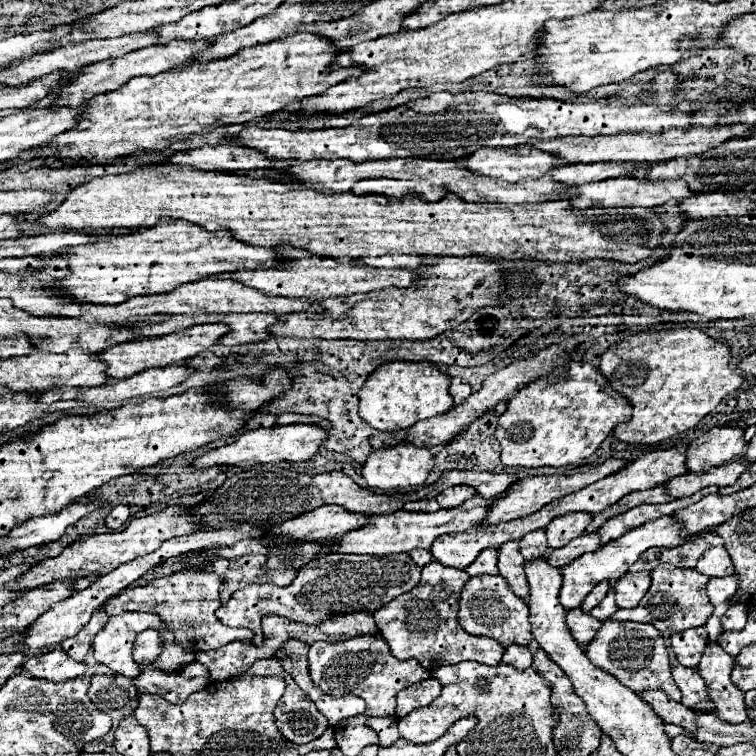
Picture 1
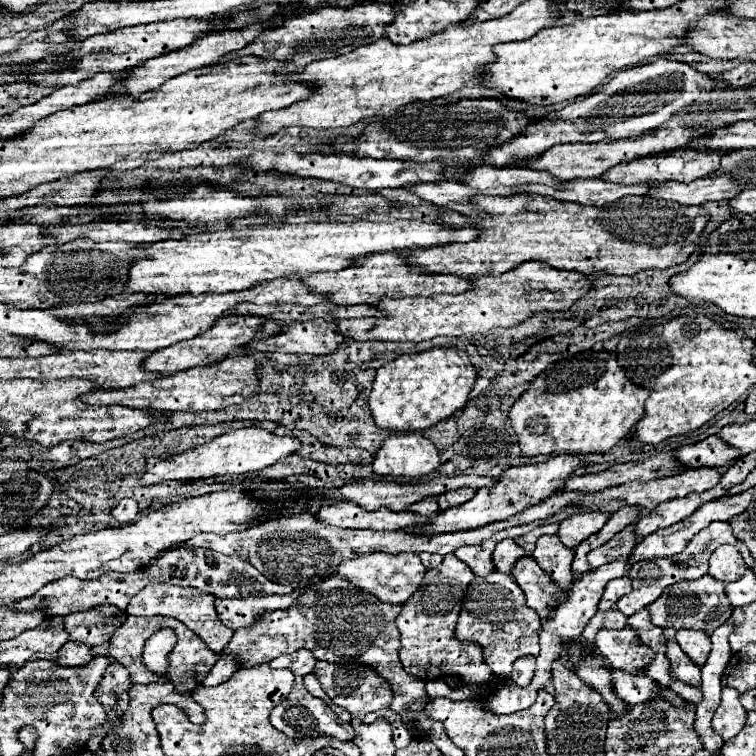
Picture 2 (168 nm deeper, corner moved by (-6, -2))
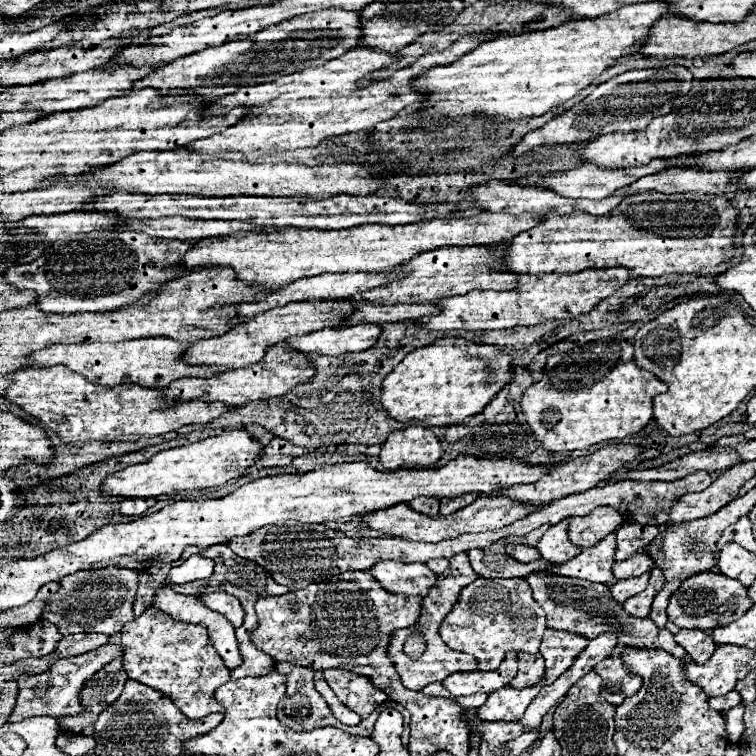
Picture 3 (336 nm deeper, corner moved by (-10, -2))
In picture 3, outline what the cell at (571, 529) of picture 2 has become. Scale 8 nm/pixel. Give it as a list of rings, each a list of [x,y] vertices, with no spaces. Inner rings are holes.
[[[600,506],[592,510],[588,516],[574,516],[570,518],[568,536],[572,544],[580,548],[594,546],[596,542],[604,540],[608,534],[612,534],[620,524],[624,522],[622,514],[614,510],[612,506]]]

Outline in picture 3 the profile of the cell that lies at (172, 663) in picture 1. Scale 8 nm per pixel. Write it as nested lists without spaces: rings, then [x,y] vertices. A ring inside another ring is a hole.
[[[150,606],[140,618],[128,622],[120,634],[128,678],[164,692],[190,720],[204,718],[212,712],[224,714],[224,708],[214,700],[214,692],[230,680],[230,670],[210,644],[206,626],[176,622]]]

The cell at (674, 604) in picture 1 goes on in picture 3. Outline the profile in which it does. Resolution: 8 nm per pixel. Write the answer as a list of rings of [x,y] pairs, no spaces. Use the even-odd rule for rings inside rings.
[[[702,572],[688,578],[670,598],[668,618],[678,628],[700,628],[714,630],[718,626],[726,626],[738,620],[746,610],[752,608],[752,600],[748,598],[748,588],[724,574],[718,572]]]

